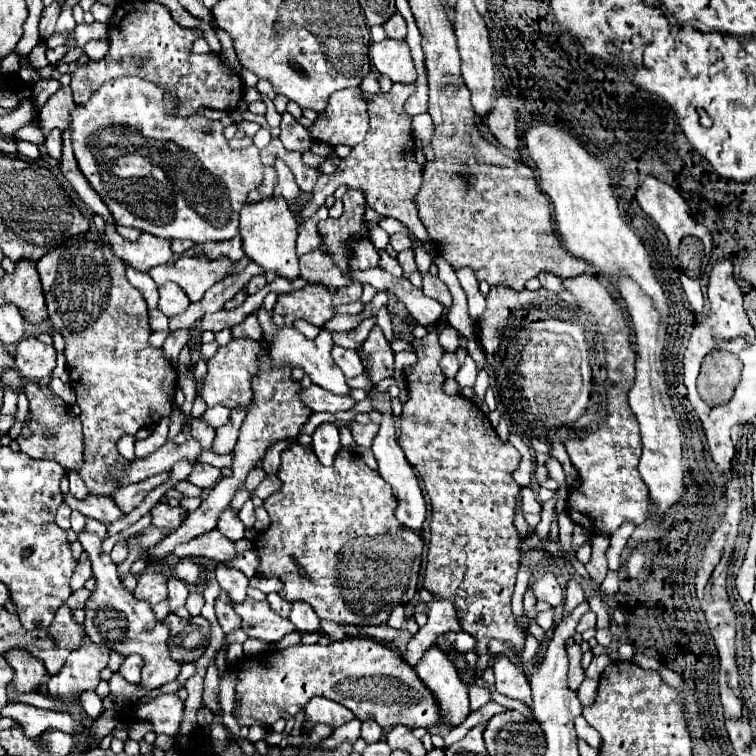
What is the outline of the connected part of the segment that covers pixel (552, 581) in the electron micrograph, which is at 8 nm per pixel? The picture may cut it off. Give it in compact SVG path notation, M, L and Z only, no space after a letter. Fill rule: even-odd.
M551 570L533 586L533 592L536 600L547 602L553 608L559 606L563 600L563 590Z

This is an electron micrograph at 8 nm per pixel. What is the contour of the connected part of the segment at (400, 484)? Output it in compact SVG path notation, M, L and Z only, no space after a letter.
M371 388L371 390L367 390L367 398L371 400L373 410L377 410L377 412L383 414L383 420L381 420L381 424L379 424L379 432L377 432L375 440L373 440L371 450L373 450L375 460L377 460L377 464L379 464L379 474L383 476L385 482L391 484L391 488L393 488L397 500L399 500L399 506L397 506L395 516L397 516L397 520L399 520L403 526L411 528L413 532L421 532L421 526L423 526L425 514L427 514L425 498L423 498L423 492L421 492L421 488L419 488L419 480L417 480L411 464L405 460L405 456L403 456L403 452L401 452L399 444L397 444L397 436L395 436L395 428L393 428L391 396L389 396L389 392L375 392L375 390Z

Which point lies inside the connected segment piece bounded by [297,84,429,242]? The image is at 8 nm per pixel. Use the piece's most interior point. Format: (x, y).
(385, 160)

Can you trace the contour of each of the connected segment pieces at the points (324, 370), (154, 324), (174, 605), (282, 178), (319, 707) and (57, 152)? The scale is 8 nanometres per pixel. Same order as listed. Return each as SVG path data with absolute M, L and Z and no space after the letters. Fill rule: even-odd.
M263 306L257 310L257 318L259 318L259 324L263 328L263 340L267 342L267 348L269 348L269 356L271 356L271 362L275 368L281 368L281 366L289 366L289 368L301 368L313 384L329 390L329 392L337 392L337 394L349 394L349 386L345 382L345 376L343 372L335 366L333 358L331 358L331 348L333 348L333 340L331 340L331 332L327 330L321 330L319 336L315 340L307 340L301 332L297 332L295 328L277 328L271 320L273 312L265 310Z
M155 308L155 310L149 312L149 320L151 320L151 328L153 328L153 330L165 330L165 332L169 332L167 316L165 316L159 308Z
M169 578L169 598L167 598L167 600L169 600L171 612L175 612L177 608L185 606L187 596L189 596L187 586L185 586L181 580L177 580L177 578Z
M283 160L275 162L275 170L277 170L277 188L275 188L273 196L285 198L289 204L295 204L301 198L301 190L297 188L297 184L293 180L293 172L289 172L289 168Z
M311 698L307 706L303 708L303 724L315 726L315 724L329 724L331 728L339 728L341 724L353 720L353 712L341 706L339 702L327 700L327 698Z
M53 128L47 136L45 136L45 150L51 158L59 160L61 158L61 130Z

